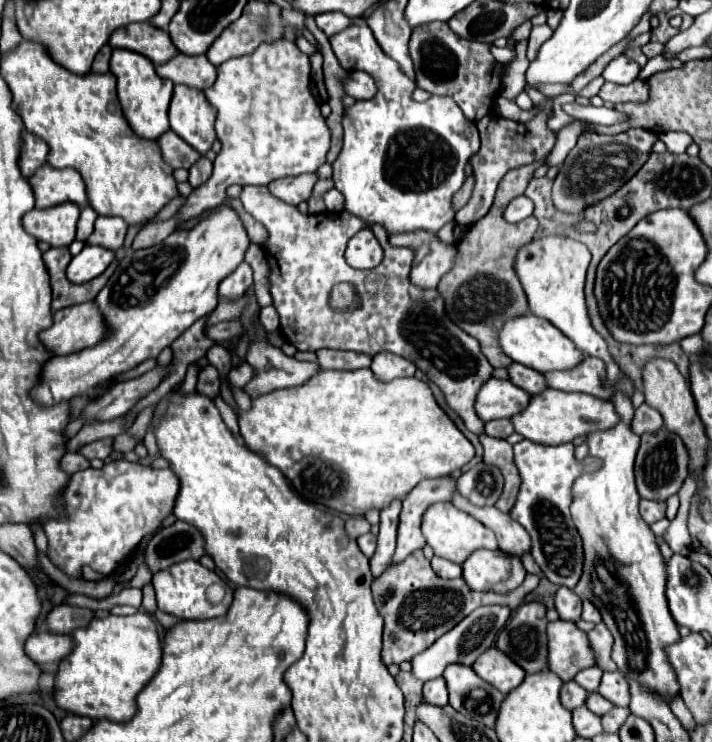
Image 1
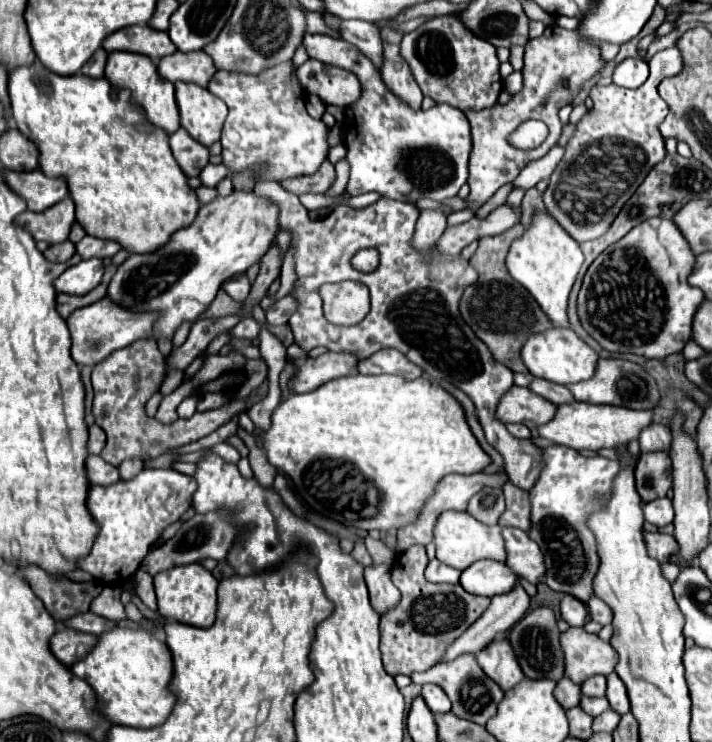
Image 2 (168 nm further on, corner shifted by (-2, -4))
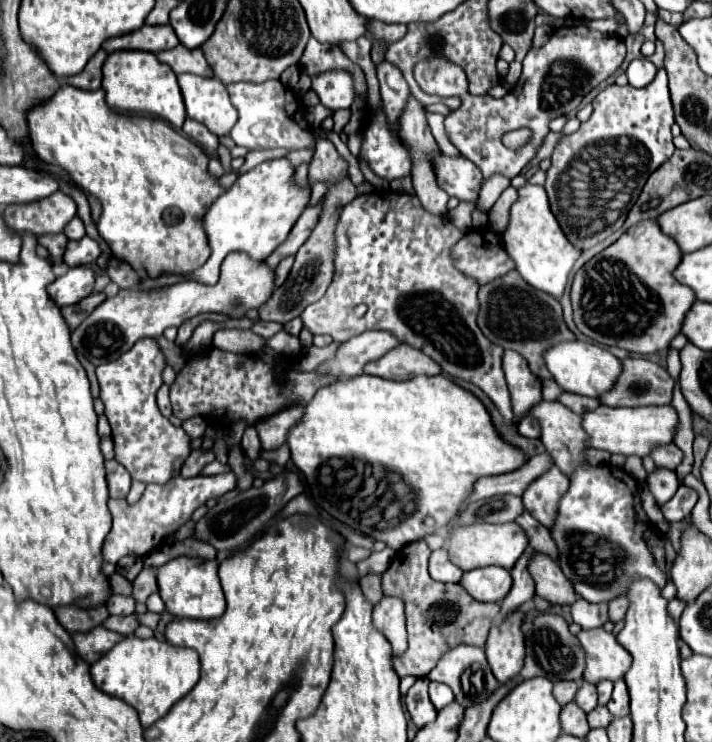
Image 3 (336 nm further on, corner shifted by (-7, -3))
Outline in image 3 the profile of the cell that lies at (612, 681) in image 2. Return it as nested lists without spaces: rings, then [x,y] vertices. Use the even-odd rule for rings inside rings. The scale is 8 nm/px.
[[[623,679],[615,681],[613,697],[607,703],[607,709],[611,711],[613,717],[625,717],[625,715],[629,715],[629,693],[627,693],[627,685],[625,685]]]

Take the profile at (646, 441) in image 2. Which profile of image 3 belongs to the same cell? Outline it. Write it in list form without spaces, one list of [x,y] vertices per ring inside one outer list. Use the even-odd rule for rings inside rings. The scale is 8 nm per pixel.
[[[669,443],[669,445],[655,445],[653,451],[651,451],[651,459],[655,461],[657,467],[675,469],[675,467],[681,463],[683,453],[681,453],[681,449],[679,449],[675,443]]]

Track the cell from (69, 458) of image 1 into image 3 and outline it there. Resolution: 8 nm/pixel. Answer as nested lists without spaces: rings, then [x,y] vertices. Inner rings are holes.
[[[105,461],[105,471],[107,471],[107,485],[109,485],[109,495],[119,499],[119,497],[125,497],[129,493],[129,487],[131,487],[131,477],[127,473],[127,469],[117,463],[117,461]]]

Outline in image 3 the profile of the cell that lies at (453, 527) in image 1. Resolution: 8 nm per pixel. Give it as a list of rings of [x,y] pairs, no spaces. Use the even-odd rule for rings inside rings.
[[[471,523],[471,525],[459,525],[453,529],[447,545],[447,555],[449,555],[449,561],[463,571],[471,571],[483,565],[501,565],[505,569],[511,569],[527,549],[527,545],[529,541],[517,523],[503,523],[503,525]]]

